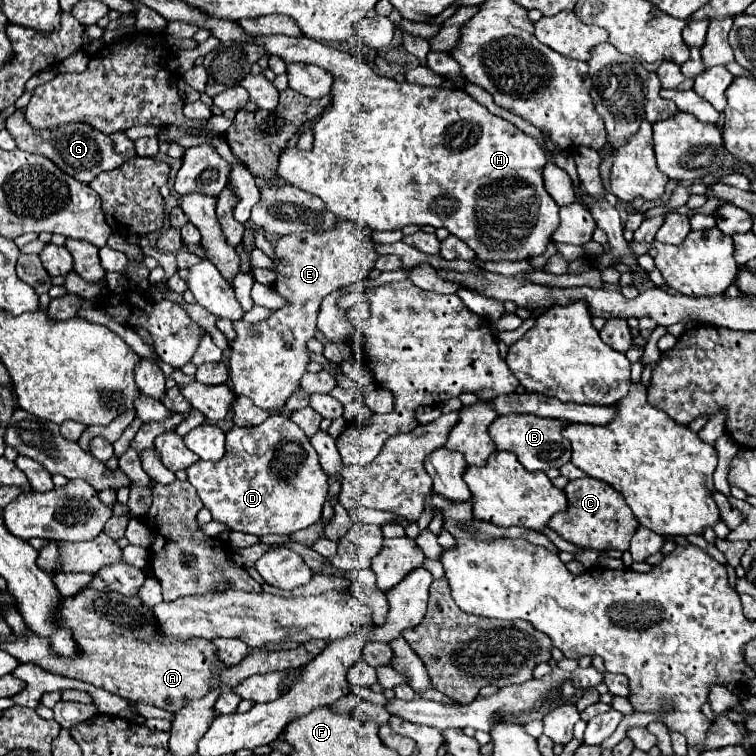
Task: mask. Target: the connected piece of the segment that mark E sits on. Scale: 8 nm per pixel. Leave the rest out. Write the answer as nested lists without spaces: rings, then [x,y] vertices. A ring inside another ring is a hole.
[[[345,219],[327,233],[293,233],[279,237],[275,249],[281,263],[275,263],[279,269],[275,285],[277,293],[289,303],[263,323],[249,325],[245,321],[235,321],[237,339],[231,347],[229,365],[231,383],[237,395],[253,399],[253,403],[265,411],[279,411],[287,403],[307,371],[307,339],[317,331],[317,313],[323,297],[343,285],[365,279],[377,261],[375,245],[373,239],[361,235],[357,221]],[[251,329],[261,331],[261,337],[253,337]]]

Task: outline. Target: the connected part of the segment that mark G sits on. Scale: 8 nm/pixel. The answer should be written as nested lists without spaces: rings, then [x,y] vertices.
[[[17,109],[11,117],[7,117],[7,131],[15,137],[17,147],[29,153],[39,153],[47,159],[51,159],[59,169],[63,169],[67,175],[79,179],[81,183],[91,183],[99,173],[117,169],[127,159],[135,157],[135,145],[125,133],[99,133],[97,129],[91,129],[91,125],[75,123],[75,125],[57,125],[55,129],[43,129],[35,131],[25,121],[25,109]]]

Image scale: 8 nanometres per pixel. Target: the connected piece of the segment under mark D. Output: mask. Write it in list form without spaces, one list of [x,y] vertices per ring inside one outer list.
[[[271,415],[255,427],[233,427],[227,431],[227,451],[219,461],[197,461],[187,467],[187,479],[197,489],[199,499],[211,511],[213,519],[227,525],[231,531],[251,535],[293,535],[321,519],[321,509],[327,499],[327,475],[321,469],[319,455],[309,443],[309,437],[299,425],[283,415]]]

